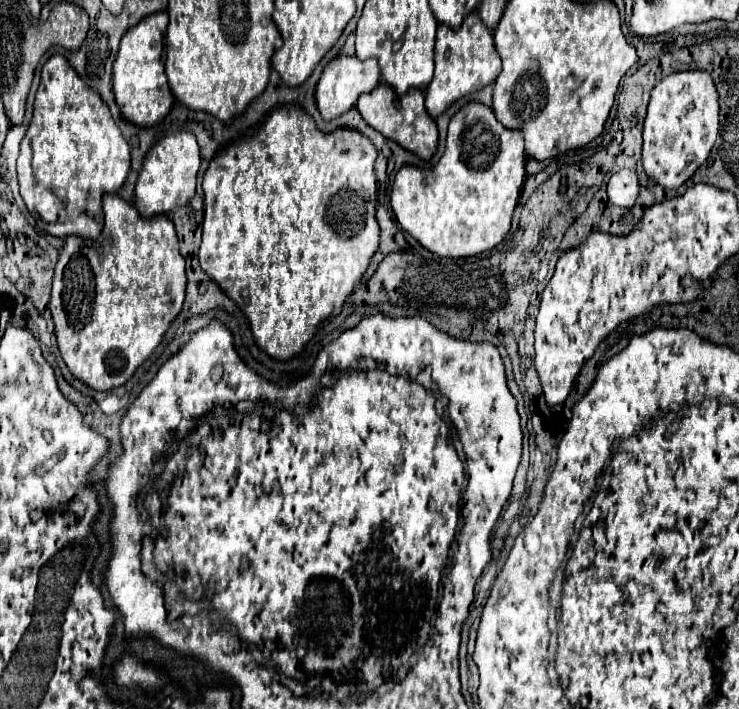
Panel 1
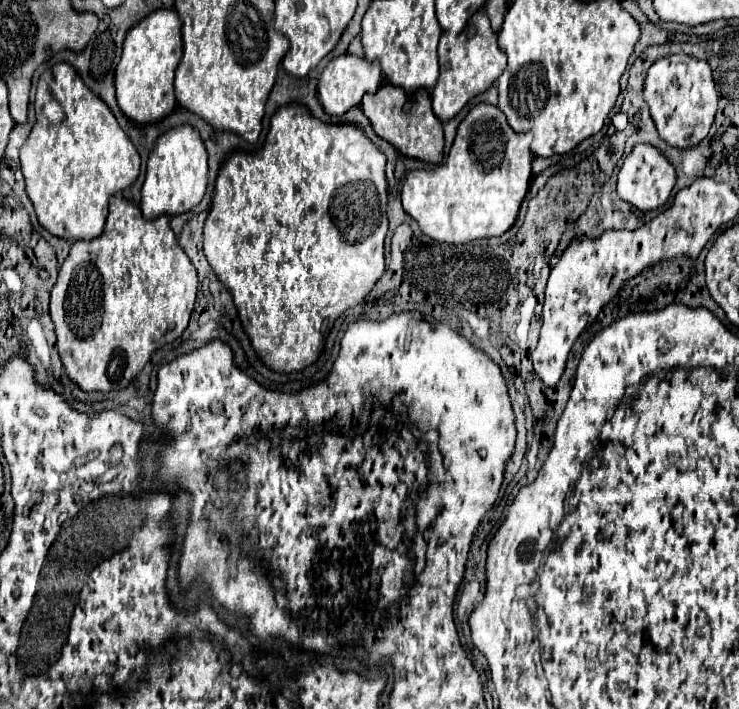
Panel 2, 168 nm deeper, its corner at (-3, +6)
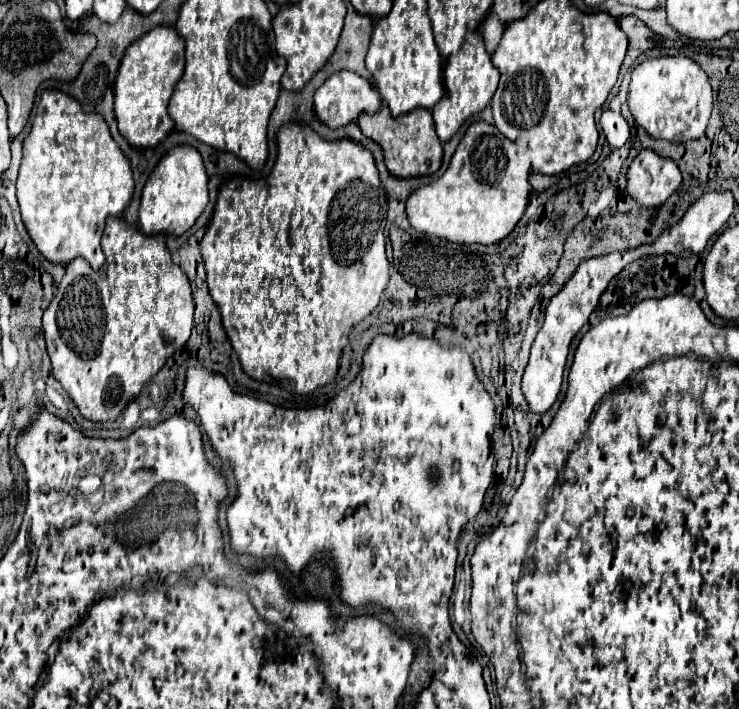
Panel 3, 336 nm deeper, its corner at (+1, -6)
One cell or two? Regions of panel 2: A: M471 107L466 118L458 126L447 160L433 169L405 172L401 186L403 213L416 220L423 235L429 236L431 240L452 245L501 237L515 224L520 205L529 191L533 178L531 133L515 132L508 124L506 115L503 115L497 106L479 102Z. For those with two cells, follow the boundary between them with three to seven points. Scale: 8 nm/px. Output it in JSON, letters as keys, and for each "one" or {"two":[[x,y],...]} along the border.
{"A":"one"}

